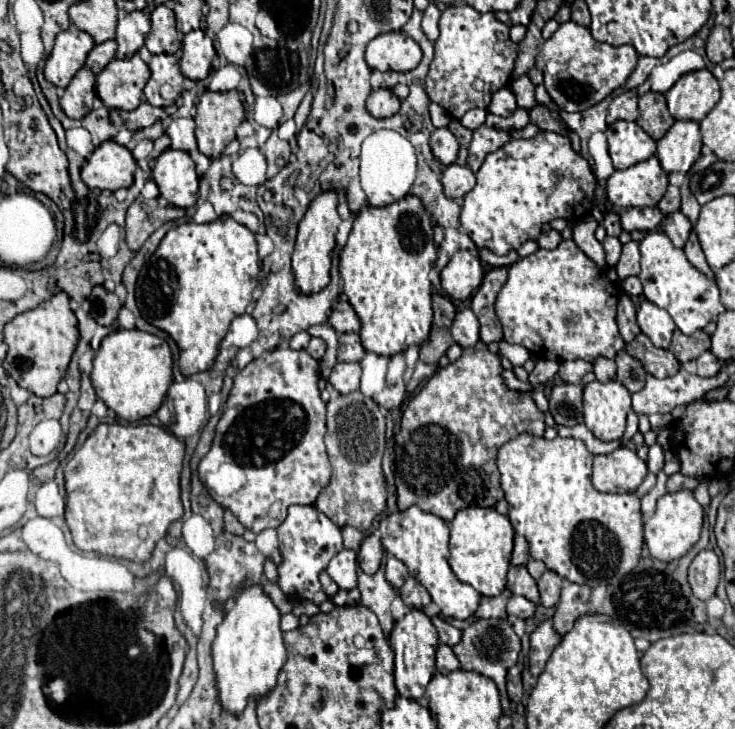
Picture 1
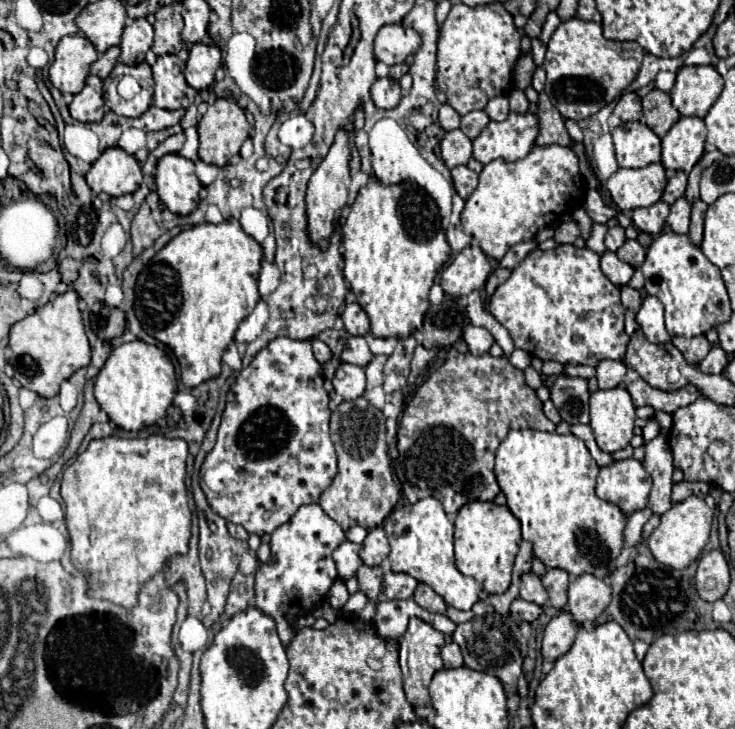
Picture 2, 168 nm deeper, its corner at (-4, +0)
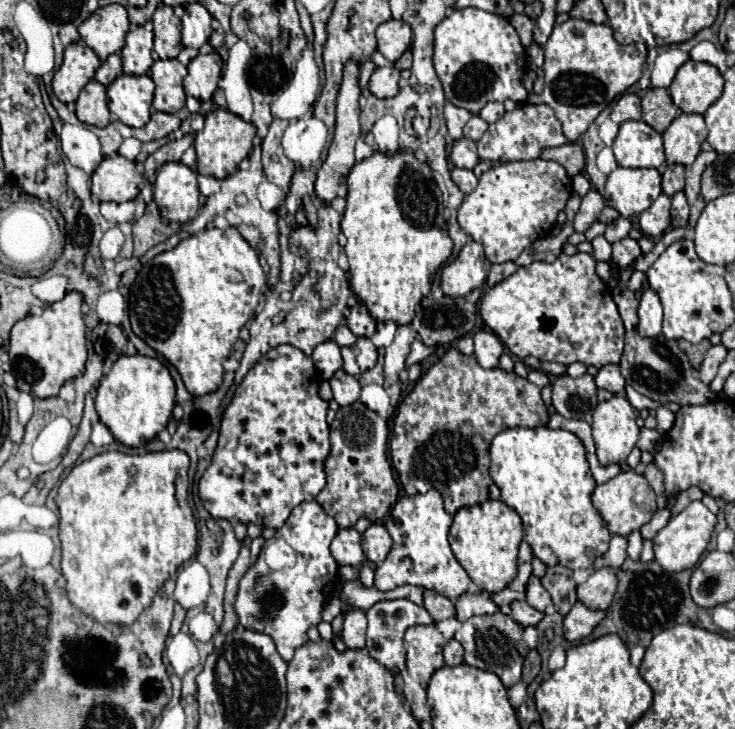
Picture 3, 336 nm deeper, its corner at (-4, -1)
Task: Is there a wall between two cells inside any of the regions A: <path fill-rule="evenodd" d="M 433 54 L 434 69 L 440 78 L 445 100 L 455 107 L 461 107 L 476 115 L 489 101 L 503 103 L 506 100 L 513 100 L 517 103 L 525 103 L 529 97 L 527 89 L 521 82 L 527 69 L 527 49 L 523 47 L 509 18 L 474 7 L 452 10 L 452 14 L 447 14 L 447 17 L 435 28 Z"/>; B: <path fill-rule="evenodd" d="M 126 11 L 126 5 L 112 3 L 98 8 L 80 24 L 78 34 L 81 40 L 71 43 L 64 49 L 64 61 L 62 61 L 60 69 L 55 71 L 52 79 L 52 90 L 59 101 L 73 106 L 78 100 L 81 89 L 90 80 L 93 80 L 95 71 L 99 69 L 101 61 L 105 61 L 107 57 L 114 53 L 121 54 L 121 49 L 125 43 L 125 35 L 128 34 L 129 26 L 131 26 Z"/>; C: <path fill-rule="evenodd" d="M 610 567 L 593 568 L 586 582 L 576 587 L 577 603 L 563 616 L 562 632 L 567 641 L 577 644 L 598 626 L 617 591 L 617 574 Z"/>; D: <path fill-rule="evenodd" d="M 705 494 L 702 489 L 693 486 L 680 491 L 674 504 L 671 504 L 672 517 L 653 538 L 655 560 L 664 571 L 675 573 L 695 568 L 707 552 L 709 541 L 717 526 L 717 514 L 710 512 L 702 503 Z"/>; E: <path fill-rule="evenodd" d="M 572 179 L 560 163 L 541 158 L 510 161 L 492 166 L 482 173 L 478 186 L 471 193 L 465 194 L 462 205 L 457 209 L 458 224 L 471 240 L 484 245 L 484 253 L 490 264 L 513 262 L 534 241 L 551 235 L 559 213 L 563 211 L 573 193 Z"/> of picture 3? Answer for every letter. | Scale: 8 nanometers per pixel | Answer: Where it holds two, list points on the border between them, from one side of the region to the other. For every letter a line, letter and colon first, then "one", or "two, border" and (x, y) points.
A: one
B: two, border (81, 40), (91, 50), (101, 60)
C: two, border (577, 602), (581, 602), (592, 610), (602, 610), (604, 612)
D: two, border (700, 500), (692, 500), (680, 512), (672, 516)
E: one

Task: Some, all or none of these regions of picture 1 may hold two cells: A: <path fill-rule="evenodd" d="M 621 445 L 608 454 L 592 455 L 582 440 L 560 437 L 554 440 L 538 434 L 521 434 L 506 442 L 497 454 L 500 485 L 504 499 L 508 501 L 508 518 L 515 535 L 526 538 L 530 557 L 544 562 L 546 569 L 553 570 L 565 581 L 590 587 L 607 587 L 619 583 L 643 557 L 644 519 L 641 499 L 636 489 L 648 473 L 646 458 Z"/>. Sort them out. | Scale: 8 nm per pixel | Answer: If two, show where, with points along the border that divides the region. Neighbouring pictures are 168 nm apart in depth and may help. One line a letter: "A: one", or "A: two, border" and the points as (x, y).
A: two, border (593, 455), (591, 482), (597, 489), (604, 492), (634, 491)

